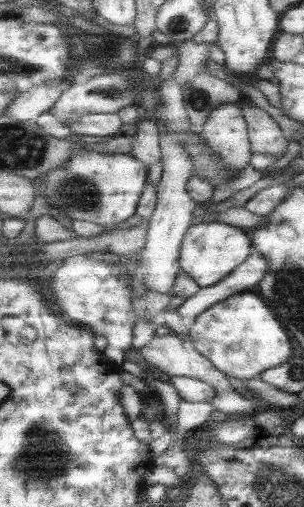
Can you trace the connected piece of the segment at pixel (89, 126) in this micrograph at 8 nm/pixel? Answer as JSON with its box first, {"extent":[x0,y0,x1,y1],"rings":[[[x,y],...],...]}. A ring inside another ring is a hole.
{"extent":[66,113,122,138],"rings":[[[92,113],[82,119],[73,119],[66,123],[73,131],[103,138],[121,134],[122,124],[118,113]]]}

